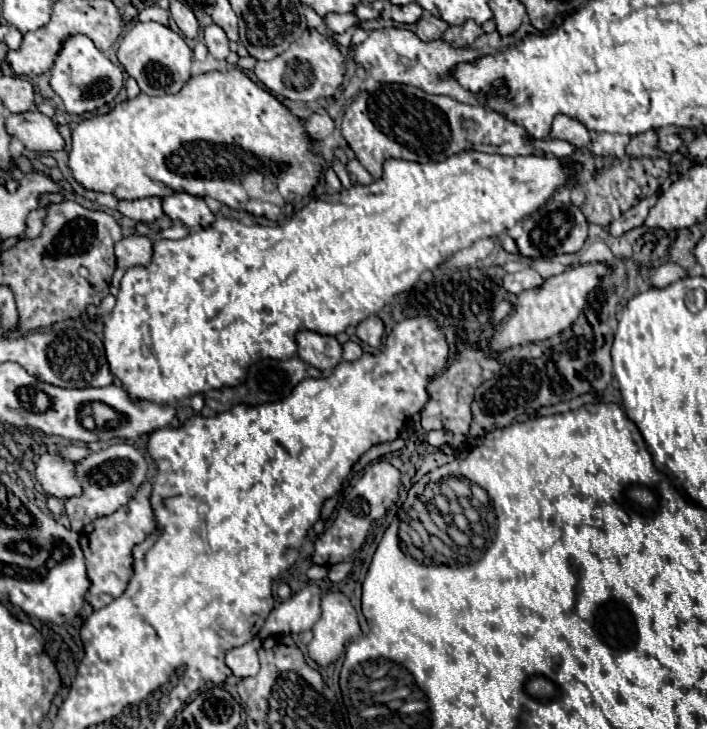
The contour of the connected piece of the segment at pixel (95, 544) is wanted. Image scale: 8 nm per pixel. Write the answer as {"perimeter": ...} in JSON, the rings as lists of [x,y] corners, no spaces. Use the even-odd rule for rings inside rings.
{"perimeter":[[[142,482],[142,486],[138,486],[136,496],[126,506],[120,506],[114,514],[106,518],[98,518],[96,522],[92,522],[80,532],[88,578],[92,580],[92,586],[88,590],[88,602],[96,610],[124,594],[134,564],[132,548],[144,542],[154,532],[154,512],[150,506],[150,492],[152,492],[152,484]]]}

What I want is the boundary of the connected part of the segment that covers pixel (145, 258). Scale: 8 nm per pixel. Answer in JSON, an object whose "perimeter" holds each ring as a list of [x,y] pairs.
{"perimeter":[[[124,236],[120,242],[114,244],[116,250],[116,264],[122,270],[132,266],[148,266],[152,258],[152,242],[144,236]]]}

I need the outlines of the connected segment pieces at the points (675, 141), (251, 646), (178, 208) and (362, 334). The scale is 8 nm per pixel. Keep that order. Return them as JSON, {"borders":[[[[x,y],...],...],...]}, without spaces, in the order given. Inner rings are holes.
{"borders":[[[[676,134],[676,136],[660,136],[660,142],[658,146],[664,150],[664,152],[676,152],[680,146],[682,146],[682,138]]],[[[252,638],[248,644],[234,648],[226,654],[226,664],[234,672],[234,676],[248,678],[248,676],[258,674],[258,670],[260,670],[260,662],[258,662],[260,646],[262,646],[260,638]]],[[[186,192],[166,196],[164,198],[164,212],[172,220],[180,220],[190,228],[200,228],[200,226],[210,224],[214,220],[214,214],[206,206],[204,198],[198,198],[198,196],[186,194]]],[[[370,316],[370,318],[366,318],[364,322],[360,322],[356,326],[356,336],[364,344],[368,344],[372,348],[378,348],[380,346],[382,334],[384,334],[384,322],[378,316]]]]}

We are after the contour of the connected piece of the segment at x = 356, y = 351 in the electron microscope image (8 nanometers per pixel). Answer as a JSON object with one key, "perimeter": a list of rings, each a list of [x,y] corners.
{"perimeter":[[[348,340],[344,346],[344,360],[358,360],[360,356],[362,356],[362,348],[360,348],[360,344],[356,344],[356,342],[352,342],[352,340]]]}

